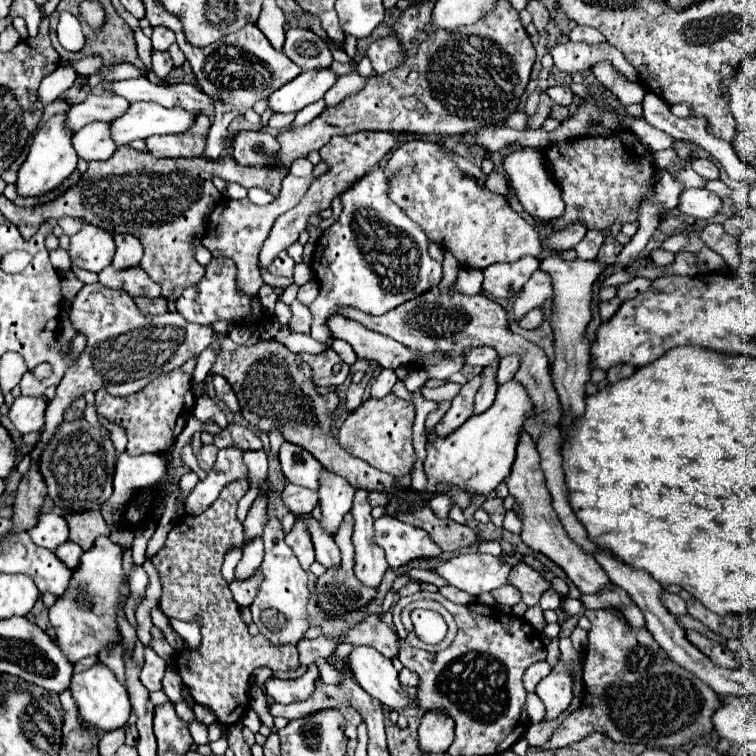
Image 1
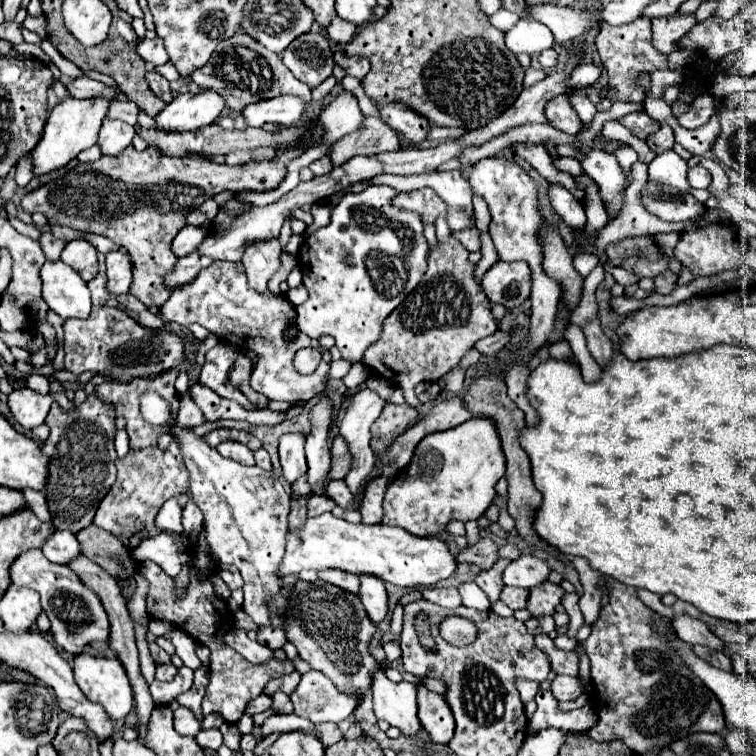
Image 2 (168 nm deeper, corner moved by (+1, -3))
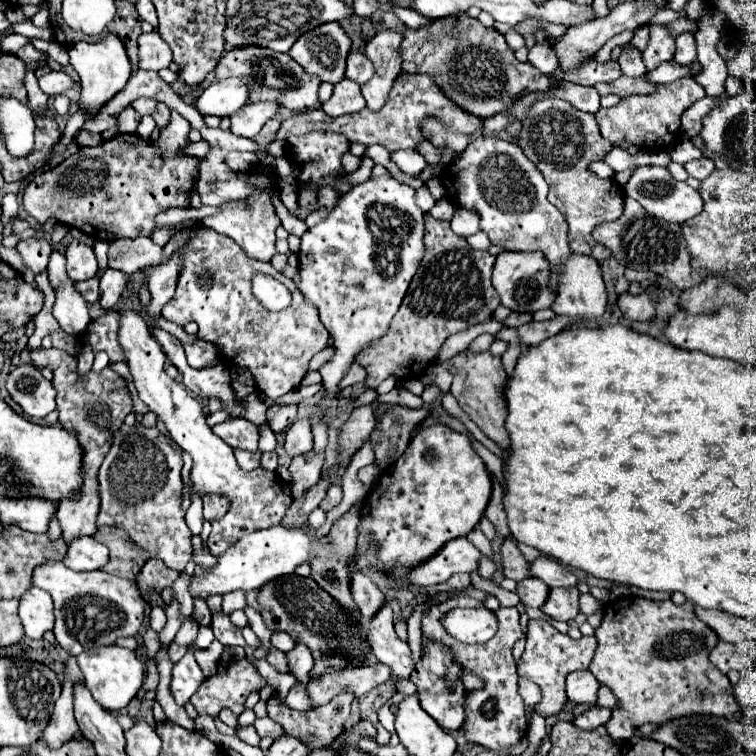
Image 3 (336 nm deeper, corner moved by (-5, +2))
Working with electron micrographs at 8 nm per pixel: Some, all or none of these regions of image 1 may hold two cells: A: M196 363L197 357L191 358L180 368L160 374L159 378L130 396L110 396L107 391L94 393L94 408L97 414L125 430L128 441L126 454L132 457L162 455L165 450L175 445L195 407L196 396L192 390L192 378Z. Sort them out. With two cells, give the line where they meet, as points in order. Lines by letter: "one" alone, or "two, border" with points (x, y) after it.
A: one

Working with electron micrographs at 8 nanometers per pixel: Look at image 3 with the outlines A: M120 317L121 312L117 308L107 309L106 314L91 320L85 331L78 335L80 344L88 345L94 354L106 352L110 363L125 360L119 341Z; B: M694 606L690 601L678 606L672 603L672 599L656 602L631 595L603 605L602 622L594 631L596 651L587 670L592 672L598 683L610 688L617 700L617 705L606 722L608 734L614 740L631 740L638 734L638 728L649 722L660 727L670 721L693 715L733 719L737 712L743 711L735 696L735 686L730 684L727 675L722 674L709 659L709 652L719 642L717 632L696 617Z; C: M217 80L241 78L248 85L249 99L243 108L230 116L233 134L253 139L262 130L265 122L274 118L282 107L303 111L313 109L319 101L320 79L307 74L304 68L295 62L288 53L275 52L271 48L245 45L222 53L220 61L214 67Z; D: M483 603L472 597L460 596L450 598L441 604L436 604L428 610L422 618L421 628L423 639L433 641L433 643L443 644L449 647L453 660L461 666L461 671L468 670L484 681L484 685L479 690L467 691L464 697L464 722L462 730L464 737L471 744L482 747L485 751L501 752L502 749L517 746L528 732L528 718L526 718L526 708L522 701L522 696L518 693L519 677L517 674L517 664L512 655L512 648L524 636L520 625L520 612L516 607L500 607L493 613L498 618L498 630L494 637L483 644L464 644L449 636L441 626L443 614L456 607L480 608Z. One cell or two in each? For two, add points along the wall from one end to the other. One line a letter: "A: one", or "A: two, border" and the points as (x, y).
A: one
B: one
C: two, border (248, 102), (274, 100), (282, 106)
D: one

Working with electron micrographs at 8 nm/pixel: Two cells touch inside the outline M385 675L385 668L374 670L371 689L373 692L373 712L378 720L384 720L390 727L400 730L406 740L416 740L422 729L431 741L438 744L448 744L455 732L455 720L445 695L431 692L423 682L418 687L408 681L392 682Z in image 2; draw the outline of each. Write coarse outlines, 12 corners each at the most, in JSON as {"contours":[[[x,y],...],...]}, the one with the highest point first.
{"contours":[[[372,675],[374,715],[416,740],[417,687]],[[418,683],[417,714],[434,744],[450,742],[455,720],[445,695]]]}

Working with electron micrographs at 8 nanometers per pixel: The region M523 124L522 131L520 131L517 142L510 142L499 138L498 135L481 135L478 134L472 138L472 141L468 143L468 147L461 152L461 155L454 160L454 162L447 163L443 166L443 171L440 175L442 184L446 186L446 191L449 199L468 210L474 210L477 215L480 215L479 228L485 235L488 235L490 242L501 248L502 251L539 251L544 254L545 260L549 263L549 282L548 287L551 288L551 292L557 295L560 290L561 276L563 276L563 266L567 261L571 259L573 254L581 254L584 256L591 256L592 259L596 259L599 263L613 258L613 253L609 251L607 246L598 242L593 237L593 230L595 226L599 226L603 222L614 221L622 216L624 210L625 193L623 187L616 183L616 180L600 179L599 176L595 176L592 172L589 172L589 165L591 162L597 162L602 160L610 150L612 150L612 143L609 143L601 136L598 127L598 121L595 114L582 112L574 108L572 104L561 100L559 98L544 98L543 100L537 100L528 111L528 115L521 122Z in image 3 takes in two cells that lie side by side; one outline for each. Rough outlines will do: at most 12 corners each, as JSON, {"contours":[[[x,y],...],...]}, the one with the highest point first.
{"contours":[[[537,100],[517,144],[568,223],[573,254],[613,258],[593,230],[625,193],[589,172],[613,148],[595,114]],[[478,134],[440,178],[557,295],[569,226],[517,142]]]}

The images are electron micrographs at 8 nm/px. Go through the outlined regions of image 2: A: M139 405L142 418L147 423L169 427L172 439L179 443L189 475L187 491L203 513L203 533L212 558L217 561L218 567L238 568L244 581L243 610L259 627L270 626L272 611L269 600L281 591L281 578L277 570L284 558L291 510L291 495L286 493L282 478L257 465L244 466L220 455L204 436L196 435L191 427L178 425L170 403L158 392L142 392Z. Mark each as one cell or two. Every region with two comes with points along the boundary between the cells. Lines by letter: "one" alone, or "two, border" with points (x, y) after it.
A: one

